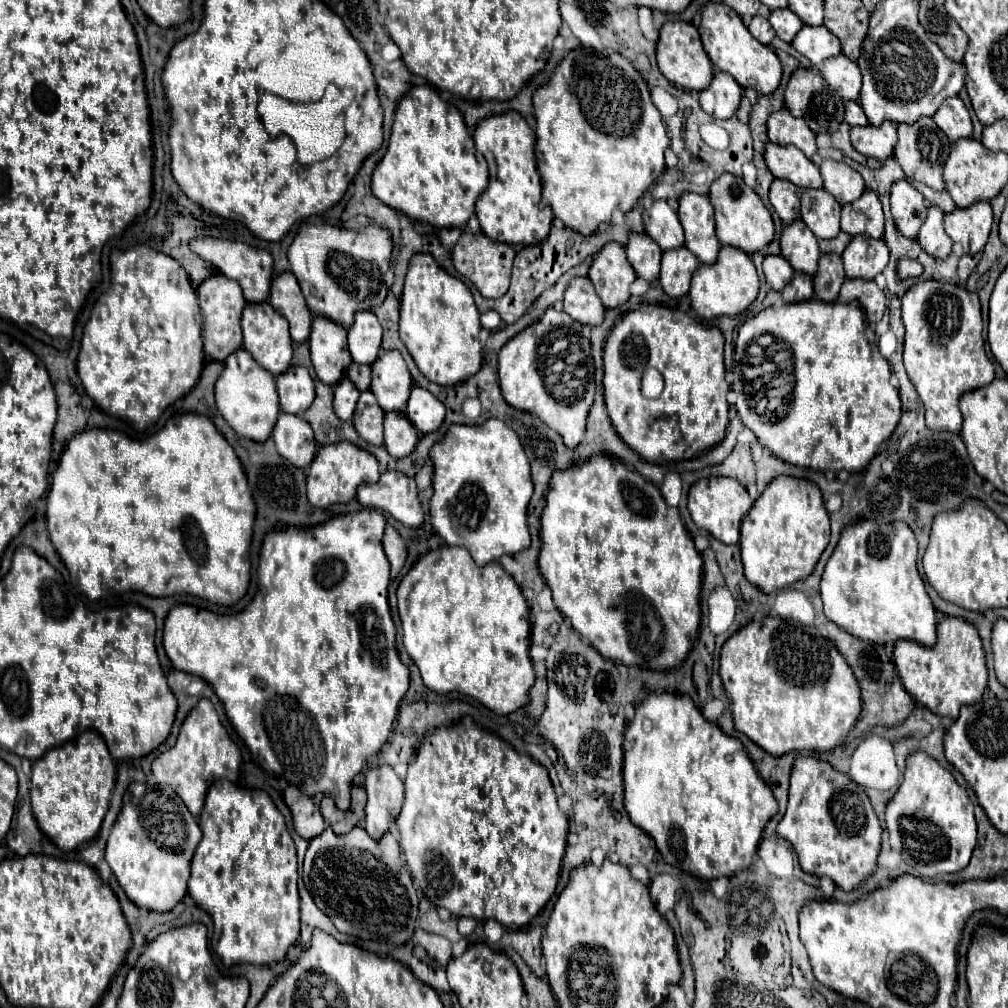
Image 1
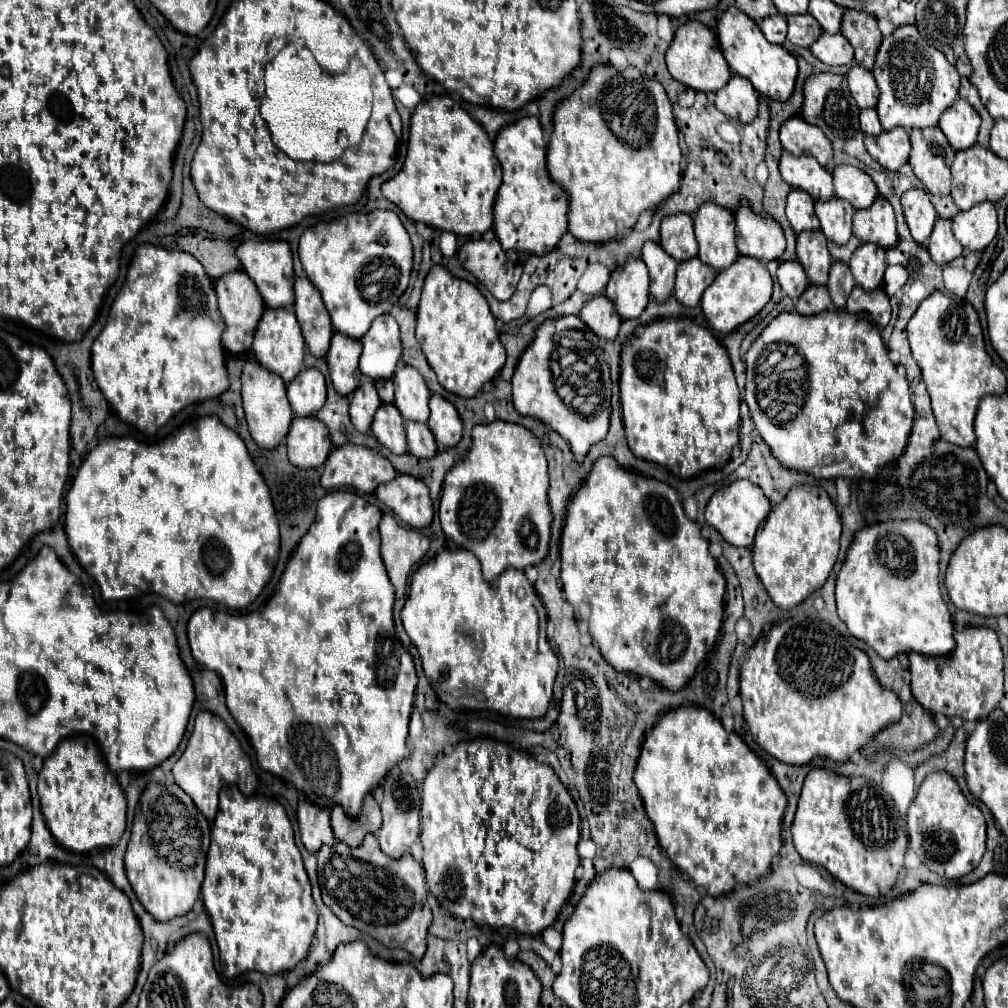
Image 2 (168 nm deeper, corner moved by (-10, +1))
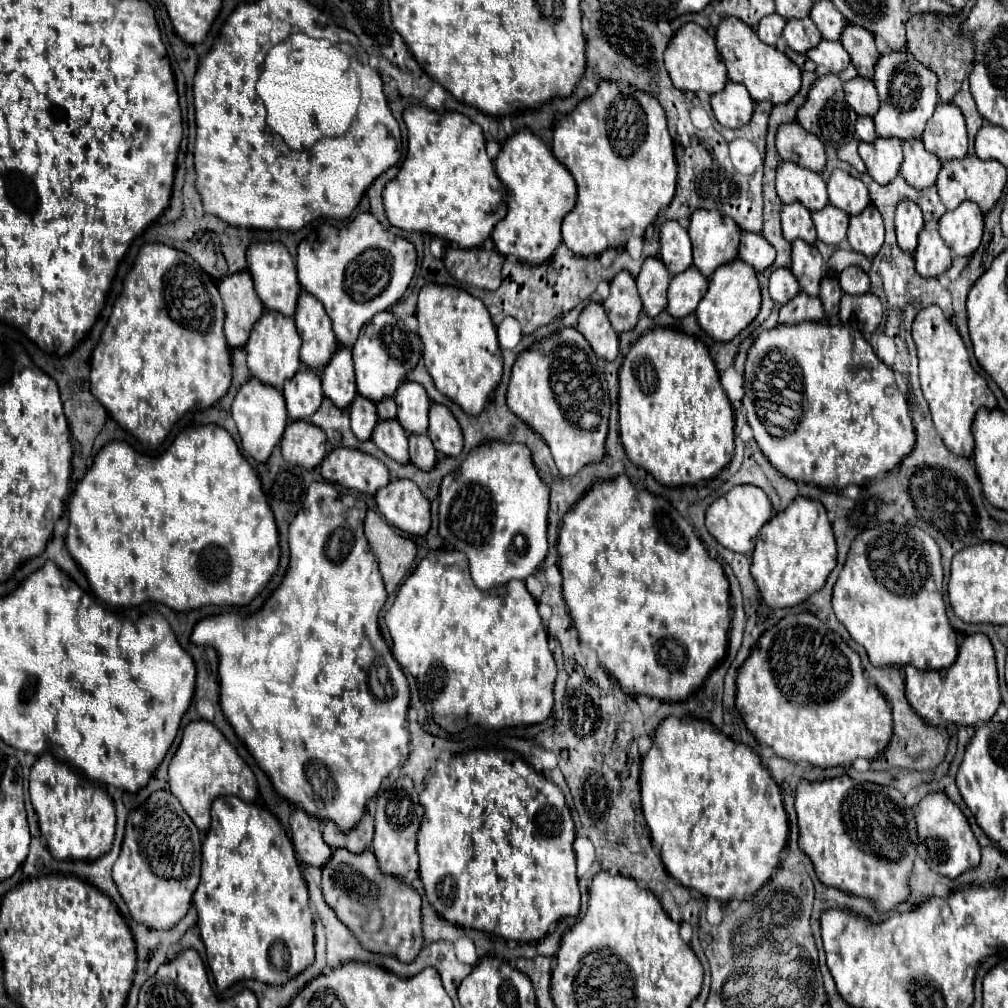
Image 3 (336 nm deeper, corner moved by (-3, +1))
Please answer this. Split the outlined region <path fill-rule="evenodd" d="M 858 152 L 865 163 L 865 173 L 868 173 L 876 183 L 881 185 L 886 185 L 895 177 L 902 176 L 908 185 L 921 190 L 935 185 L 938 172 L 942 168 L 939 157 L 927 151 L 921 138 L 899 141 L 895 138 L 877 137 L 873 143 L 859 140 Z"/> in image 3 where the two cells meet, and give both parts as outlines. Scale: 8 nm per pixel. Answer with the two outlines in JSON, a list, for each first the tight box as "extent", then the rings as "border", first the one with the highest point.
[{"extent":[858,137,903,185],"border":[[[877,137],[873,143],[859,140],[858,152],[866,172],[876,183],[886,185],[899,176],[903,163],[902,142],[895,138]]]},{"extent":[899,138,942,189],"border":[[[921,138],[908,139],[902,142],[903,163],[899,176],[916,189],[924,189],[935,185],[938,172],[942,168],[939,157],[929,153],[921,142]]]}]

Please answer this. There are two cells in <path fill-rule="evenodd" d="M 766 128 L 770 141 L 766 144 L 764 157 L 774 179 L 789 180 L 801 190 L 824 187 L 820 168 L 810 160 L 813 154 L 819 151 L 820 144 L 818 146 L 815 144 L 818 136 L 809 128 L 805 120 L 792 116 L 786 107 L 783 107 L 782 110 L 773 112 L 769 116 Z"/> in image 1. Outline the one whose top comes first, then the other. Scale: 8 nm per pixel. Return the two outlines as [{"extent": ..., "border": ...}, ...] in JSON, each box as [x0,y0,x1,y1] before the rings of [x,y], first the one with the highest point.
[{"extent":[766,107,820,159],"border":[[[786,107],[769,116],[766,128],[772,144],[797,146],[808,159],[819,151],[820,144],[818,146],[815,144],[818,136],[809,128],[805,120],[792,116]]]},{"extent":[764,141,824,190],"border":[[[769,141],[764,157],[774,179],[789,180],[801,190],[824,187],[820,168],[797,146],[781,146]]]}]

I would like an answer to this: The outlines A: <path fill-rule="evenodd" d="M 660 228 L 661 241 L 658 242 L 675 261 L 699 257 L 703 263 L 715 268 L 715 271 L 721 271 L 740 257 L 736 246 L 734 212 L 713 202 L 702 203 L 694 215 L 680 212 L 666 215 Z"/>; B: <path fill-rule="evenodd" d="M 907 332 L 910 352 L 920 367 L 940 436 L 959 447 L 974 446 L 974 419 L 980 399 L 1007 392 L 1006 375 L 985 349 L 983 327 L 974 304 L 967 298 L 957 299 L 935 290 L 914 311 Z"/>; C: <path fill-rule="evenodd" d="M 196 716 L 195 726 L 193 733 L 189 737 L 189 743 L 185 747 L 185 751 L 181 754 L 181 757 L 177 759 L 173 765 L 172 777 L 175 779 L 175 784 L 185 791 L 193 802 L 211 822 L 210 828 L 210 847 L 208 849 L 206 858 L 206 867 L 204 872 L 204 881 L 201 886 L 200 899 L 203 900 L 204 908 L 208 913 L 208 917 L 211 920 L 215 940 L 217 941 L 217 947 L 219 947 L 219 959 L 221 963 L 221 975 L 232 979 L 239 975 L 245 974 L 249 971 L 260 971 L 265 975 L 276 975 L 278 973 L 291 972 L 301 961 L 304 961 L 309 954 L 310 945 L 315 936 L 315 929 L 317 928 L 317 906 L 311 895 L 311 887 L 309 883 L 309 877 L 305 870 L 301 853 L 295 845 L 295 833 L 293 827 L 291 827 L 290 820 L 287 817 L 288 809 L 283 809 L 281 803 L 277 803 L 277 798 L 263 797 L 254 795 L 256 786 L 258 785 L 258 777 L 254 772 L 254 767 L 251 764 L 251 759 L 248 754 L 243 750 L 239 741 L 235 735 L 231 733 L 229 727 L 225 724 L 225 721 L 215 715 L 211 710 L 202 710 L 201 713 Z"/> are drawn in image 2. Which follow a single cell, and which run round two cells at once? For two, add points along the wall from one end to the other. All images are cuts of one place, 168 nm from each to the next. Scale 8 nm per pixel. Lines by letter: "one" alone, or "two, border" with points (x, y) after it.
A: two, border (693, 215), (693, 230), (698, 256)
B: one
C: two, border (253, 795), (246, 795), (235, 784), (227, 783), (218, 792), (217, 809), (211, 823)

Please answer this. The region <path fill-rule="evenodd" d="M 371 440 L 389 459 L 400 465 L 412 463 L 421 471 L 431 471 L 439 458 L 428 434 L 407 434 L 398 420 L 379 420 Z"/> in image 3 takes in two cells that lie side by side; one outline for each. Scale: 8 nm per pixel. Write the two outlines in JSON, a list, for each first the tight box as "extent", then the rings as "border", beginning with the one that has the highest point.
[{"extent":[371,420,410,465],"border":[[[379,420],[371,440],[396,463],[406,465],[410,461],[408,434],[398,420]]]},{"extent":[408,434,439,471],"border":[[[408,434],[408,443],[410,456],[409,463],[419,467],[421,471],[431,471],[431,469],[435,467],[439,455],[436,452],[436,448],[433,447],[431,439],[428,438],[428,434]]]}]

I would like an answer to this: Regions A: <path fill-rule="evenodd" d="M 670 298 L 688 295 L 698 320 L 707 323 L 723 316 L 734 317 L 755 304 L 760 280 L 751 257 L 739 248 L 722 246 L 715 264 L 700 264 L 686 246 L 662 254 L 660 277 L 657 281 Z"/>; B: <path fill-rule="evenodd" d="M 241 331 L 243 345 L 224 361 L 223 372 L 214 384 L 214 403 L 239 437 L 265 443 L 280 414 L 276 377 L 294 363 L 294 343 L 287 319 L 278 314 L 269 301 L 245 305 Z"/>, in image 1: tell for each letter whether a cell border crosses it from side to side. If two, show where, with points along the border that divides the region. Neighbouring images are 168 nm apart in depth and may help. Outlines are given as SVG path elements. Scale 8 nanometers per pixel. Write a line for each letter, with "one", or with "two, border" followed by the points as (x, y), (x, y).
A: two, border (700, 264), (692, 273), (688, 294)
B: two, border (242, 346), (262, 367), (275, 377)

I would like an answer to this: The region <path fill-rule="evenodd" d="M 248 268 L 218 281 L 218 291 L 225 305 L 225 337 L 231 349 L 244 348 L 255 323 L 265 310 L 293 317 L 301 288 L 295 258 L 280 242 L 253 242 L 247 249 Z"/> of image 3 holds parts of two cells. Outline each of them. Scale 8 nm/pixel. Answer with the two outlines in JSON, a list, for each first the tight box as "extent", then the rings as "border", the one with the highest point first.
[{"extent":[247,242,303,317],"border":[[[253,242],[247,249],[247,261],[247,271],[252,274],[256,293],[260,296],[265,310],[293,317],[303,288],[297,278],[295,258],[290,255],[286,246],[280,242]]]},{"extent":[217,270,265,349],"border":[[[247,270],[230,274],[221,278],[217,286],[226,310],[226,341],[231,349],[244,348],[265,311],[252,274]]]}]

